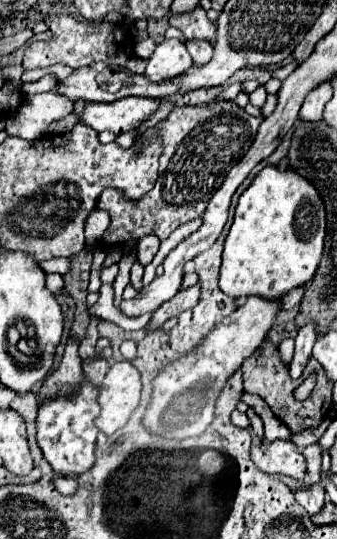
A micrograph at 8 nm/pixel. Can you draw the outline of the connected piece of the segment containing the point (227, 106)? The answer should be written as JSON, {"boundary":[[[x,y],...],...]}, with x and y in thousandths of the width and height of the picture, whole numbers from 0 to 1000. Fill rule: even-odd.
{"boundary":[[[629,187],[605,199],[522,199],[481,224],[487,284],[457,351],[439,354],[415,377],[362,377],[362,362],[332,351],[297,362],[285,388],[326,395],[326,421],[297,440],[297,455],[315,462],[368,458],[386,443],[409,447],[445,432],[487,447],[522,421],[599,399],[623,362],[647,354],[671,321],[742,276],[772,228],[772,217],[736,213],[682,187]]]}

